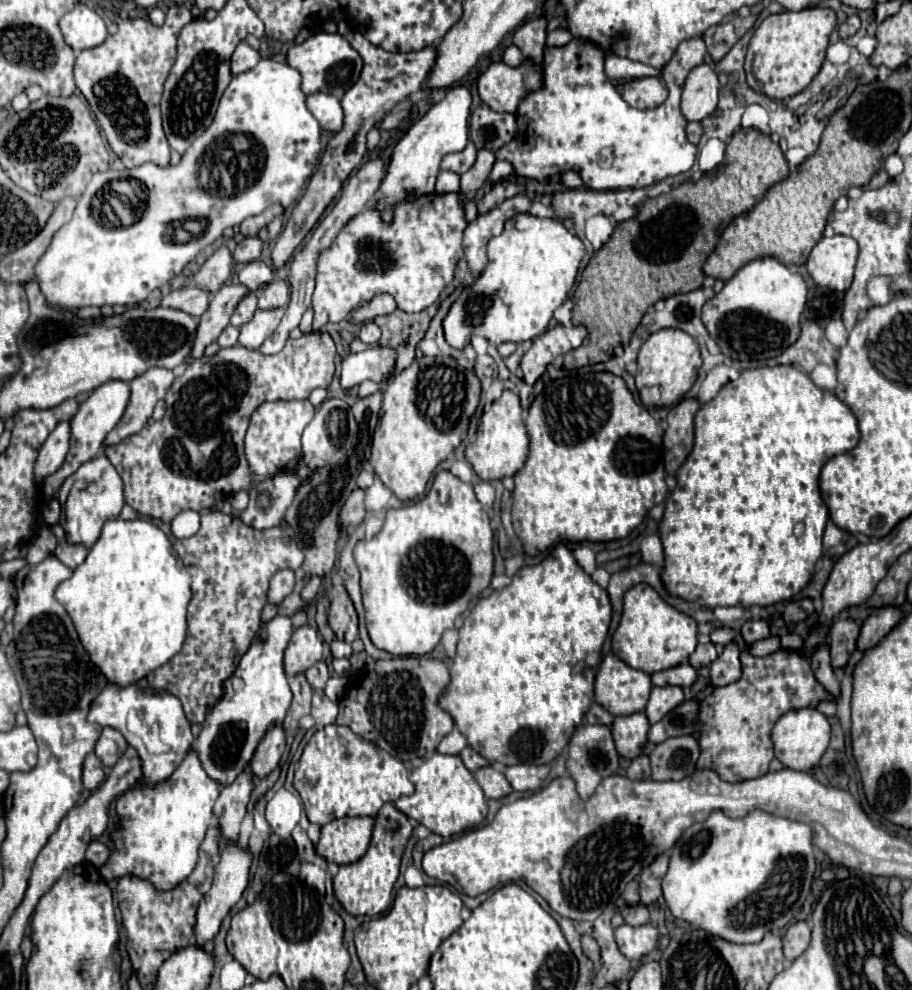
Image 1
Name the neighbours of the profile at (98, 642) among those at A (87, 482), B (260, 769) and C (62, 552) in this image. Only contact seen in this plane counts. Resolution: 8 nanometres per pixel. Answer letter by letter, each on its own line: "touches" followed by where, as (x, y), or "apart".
A: touches (100, 530)
B: apart
C: touches (83, 561)

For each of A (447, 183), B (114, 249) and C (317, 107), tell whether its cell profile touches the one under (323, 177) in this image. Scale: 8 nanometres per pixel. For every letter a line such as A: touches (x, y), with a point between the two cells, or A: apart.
A: apart
B: touches (309, 178)
C: touches (343, 117)

